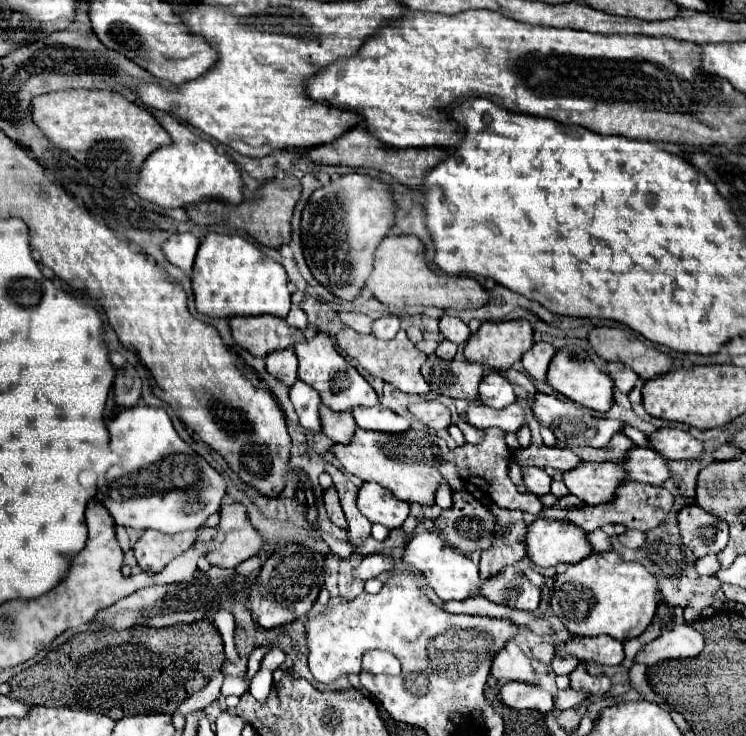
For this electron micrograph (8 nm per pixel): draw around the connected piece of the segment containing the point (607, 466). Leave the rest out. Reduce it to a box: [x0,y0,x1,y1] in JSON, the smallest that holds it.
[562,463,626,505]

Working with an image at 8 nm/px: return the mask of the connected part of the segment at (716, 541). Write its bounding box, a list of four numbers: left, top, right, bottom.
[678,507,728,557]

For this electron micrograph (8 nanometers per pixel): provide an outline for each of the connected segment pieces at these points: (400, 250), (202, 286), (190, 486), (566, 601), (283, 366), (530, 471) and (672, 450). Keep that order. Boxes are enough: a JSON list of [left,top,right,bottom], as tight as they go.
[[366,235,488,309],[192,233,290,317],[96,405,226,535],[550,551,658,641],[266,349,298,385],[522,467,552,495],[650,429,704,459]]

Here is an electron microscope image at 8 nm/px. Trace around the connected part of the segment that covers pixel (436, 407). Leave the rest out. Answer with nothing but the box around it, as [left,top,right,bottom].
[410,401,452,431]

